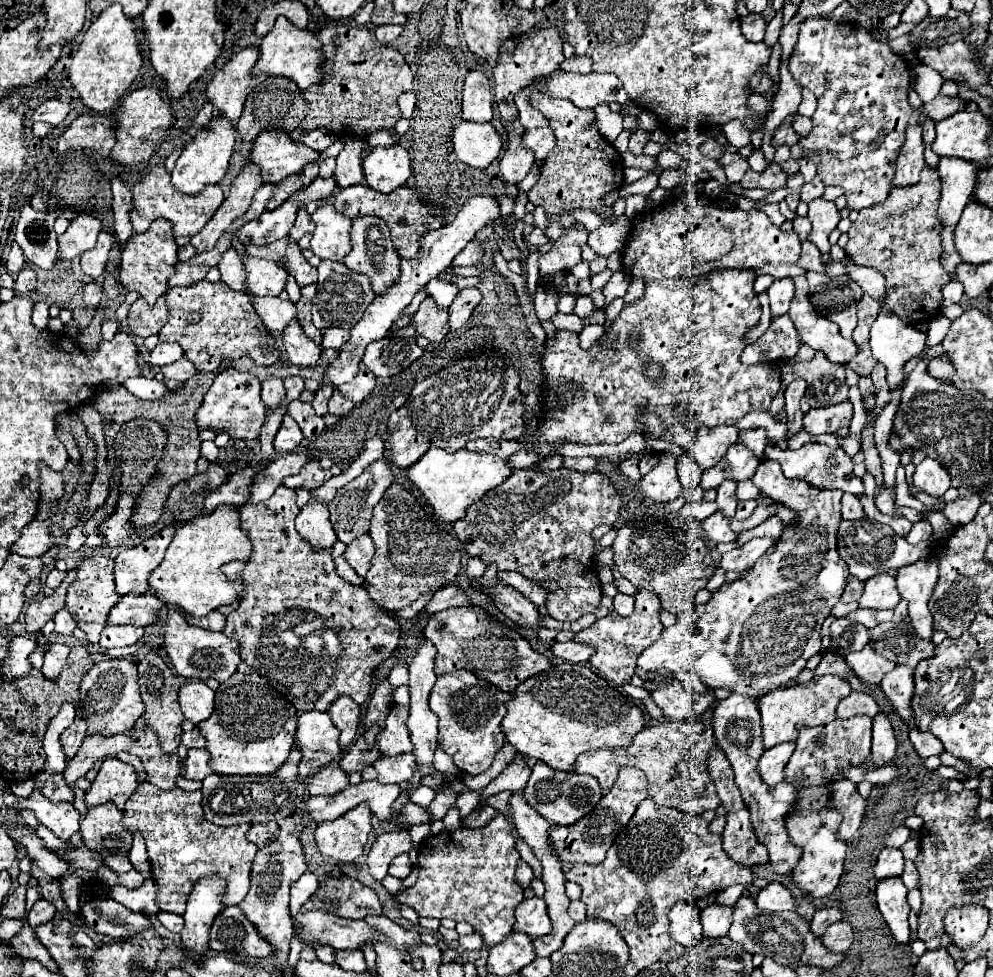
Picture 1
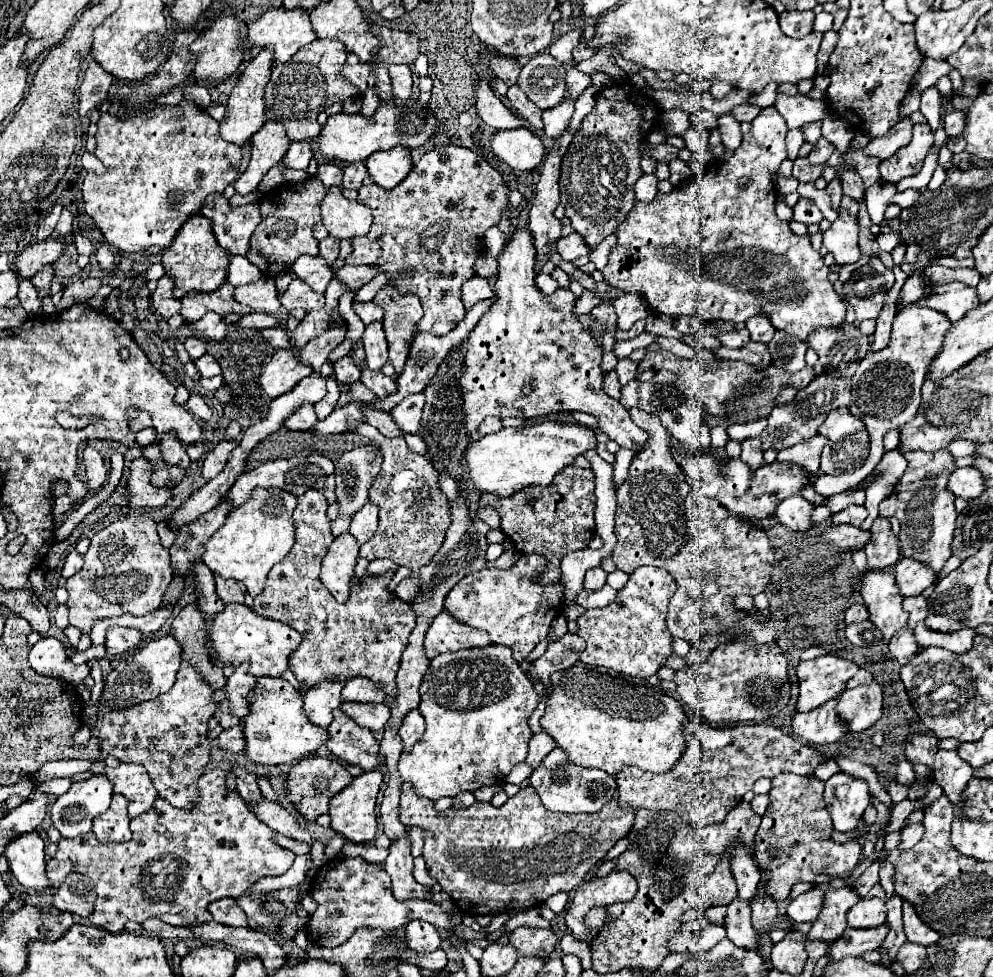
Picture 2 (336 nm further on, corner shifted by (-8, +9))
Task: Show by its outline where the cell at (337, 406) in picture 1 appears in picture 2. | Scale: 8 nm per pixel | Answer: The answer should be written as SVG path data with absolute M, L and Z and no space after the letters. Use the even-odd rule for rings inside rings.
M350 354L344 356L344 358L340 358L340 360L334 364L334 374L336 374L336 378L338 378L340 382L348 382L348 384L360 380L360 370L358 370L358 366L352 362L352 356L350 356Z

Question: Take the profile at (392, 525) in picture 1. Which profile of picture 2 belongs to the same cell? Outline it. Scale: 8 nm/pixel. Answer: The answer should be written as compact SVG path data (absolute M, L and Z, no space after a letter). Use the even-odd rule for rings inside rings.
M359 424L354 432L376 442L384 454L382 470L370 488L370 500L380 508L380 530L376 530L372 540L360 546L358 556L366 558L368 562L390 558L396 564L410 568L412 574L403 579L394 590L398 598L410 603L420 592L420 568L426 566L438 552L444 542L446 528L450 526L448 498L444 498L436 486L436 470L432 462L426 456L412 452L404 438L386 438L368 424Z

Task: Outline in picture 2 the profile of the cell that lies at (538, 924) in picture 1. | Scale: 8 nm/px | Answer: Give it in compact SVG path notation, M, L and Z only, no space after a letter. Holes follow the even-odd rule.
M516 928L510 934L510 944L518 956L550 956L556 946L556 934L540 928Z

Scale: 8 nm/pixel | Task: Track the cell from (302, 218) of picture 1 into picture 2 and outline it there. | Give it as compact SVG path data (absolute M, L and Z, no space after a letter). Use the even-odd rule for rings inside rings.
M324 162L318 166L318 178L326 188L330 186L342 186L342 174L344 170L334 162Z

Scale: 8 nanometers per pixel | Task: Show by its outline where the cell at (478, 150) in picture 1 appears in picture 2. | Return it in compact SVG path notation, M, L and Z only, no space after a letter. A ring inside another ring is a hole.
M528 128L496 132L492 138L492 150L508 166L524 172L534 170L544 158L542 140Z

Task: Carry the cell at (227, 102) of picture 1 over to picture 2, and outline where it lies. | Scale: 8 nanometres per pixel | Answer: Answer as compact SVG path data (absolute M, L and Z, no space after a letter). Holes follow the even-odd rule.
M276 8L262 14L260 20L248 26L248 42L252 46L274 46L274 64L282 64L290 60L298 48L316 40L316 32L312 30L310 16L306 10L294 8L284 10Z

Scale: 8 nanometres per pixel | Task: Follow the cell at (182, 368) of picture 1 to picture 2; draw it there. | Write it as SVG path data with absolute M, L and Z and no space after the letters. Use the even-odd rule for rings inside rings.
M204 354L204 356L202 356L200 360L196 360L194 364L196 364L196 368L200 370L200 376L202 376L202 378L212 378L212 376L222 374L222 368L220 368L218 360L216 360L214 356L210 356L210 354Z

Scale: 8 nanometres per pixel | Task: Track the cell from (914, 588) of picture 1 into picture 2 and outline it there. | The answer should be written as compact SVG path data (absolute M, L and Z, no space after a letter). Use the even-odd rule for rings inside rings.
M948 450L938 452L908 452L904 454L908 468L904 476L894 486L894 492L882 500L880 516L894 516L900 520L900 548L906 558L920 560L940 572L944 562L950 558L950 544L956 526L956 508L954 494L948 490L948 474L956 468L954 456Z

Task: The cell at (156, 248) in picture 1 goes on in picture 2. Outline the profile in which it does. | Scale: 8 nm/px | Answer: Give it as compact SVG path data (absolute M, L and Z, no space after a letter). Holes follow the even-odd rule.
M192 216L180 228L174 242L162 252L162 264L166 268L166 274L176 284L174 296L182 298L188 292L218 290L226 282L226 276L228 276L230 254L228 254L228 250L218 246L218 242L212 234L212 222L208 222L208 218L204 218L204 216Z

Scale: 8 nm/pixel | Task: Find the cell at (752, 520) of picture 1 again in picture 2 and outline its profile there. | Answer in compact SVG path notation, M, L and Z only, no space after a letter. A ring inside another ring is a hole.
M908 306L896 314L892 338L886 350L868 352L860 362L856 374L852 376L852 402L850 412L856 414L868 428L870 434L870 456L866 464L846 476L826 476L820 474L814 482L814 490L822 496L834 496L848 488L858 486L874 470L874 466L882 460L884 444L882 438L888 430L900 430L906 422L916 416L920 406L920 388L928 372L928 364L942 350L944 334L950 328L950 320L942 312L926 307Z

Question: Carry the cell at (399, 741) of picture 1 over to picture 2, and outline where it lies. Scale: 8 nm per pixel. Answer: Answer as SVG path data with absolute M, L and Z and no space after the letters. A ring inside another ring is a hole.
M342 702L340 706L352 720L356 720L360 726L370 728L372 732L384 730L390 708L386 704L360 704L360 702Z

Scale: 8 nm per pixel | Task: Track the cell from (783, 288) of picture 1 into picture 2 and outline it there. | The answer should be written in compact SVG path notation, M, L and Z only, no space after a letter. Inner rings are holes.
M762 314L758 316L752 316L748 322L746 322L746 330L750 332L750 340L754 342L762 342L762 344L768 344L774 336L774 326L770 324L770 320Z

